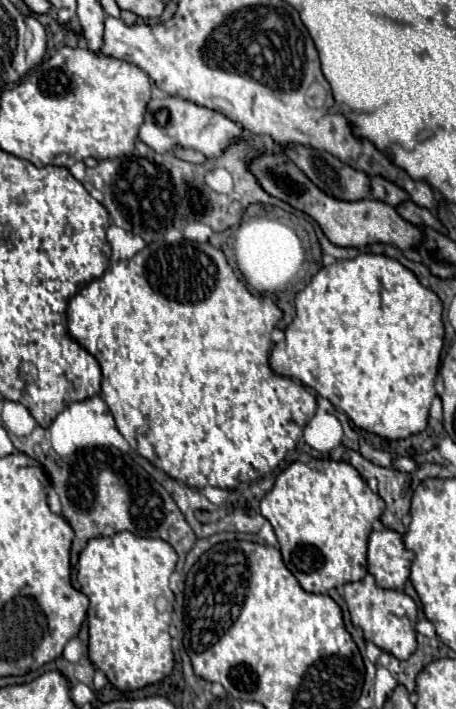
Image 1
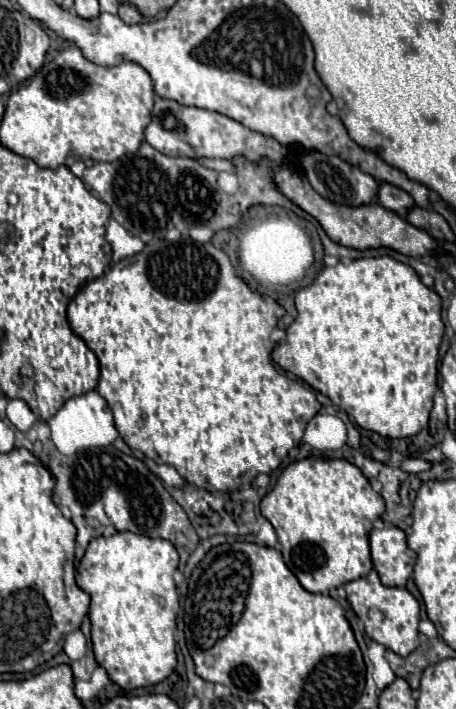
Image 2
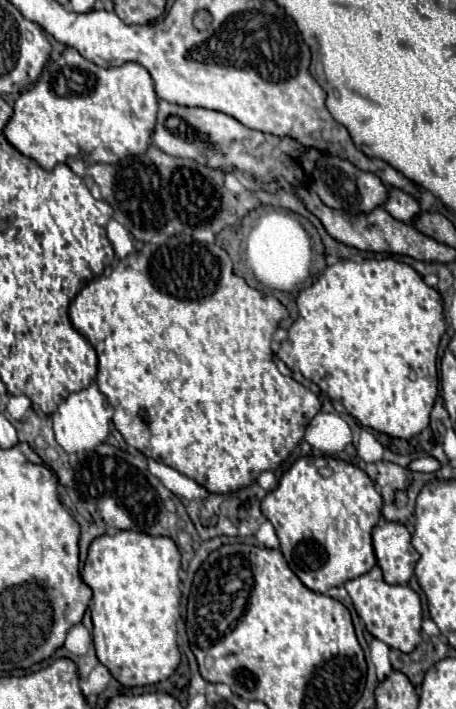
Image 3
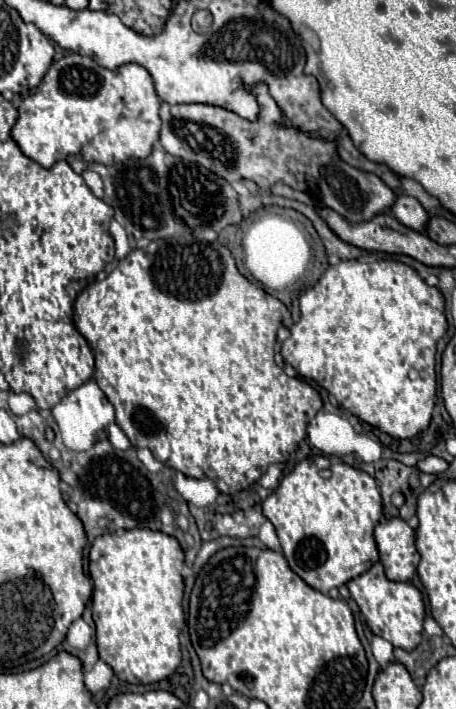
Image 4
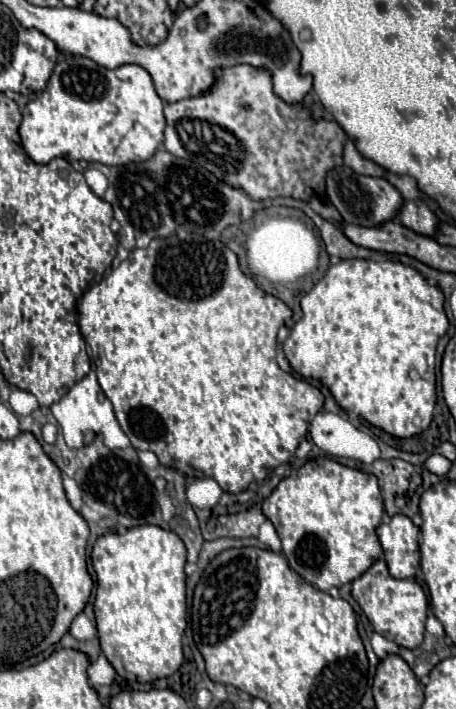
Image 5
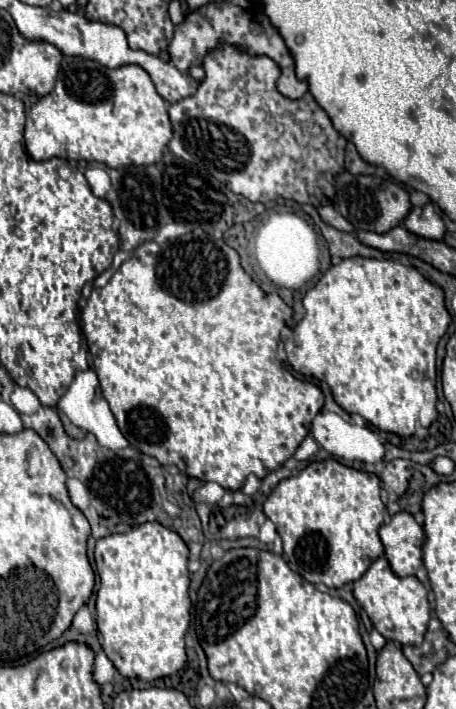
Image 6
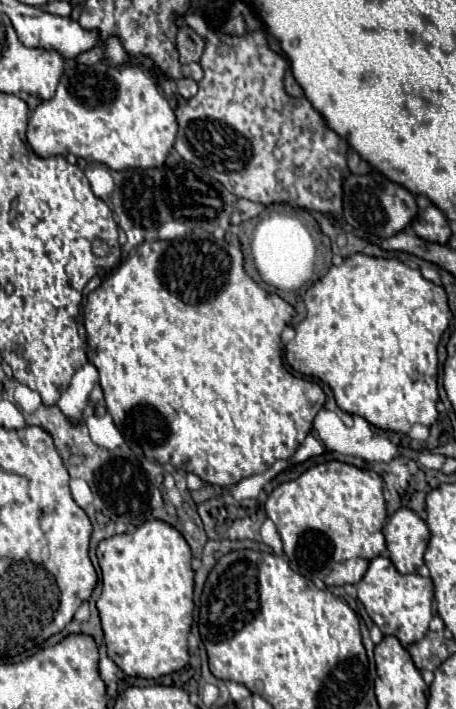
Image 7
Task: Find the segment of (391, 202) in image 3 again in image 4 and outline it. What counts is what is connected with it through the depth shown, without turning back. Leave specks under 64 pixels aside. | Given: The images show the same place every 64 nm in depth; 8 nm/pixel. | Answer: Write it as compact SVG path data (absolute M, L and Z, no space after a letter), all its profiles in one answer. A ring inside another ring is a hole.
M398 194L390 212L400 220L404 222L408 228L412 230L418 230L418 232L424 232L426 228L426 222L428 222L428 214L424 212L422 204L412 198L412 196L406 196L406 194Z

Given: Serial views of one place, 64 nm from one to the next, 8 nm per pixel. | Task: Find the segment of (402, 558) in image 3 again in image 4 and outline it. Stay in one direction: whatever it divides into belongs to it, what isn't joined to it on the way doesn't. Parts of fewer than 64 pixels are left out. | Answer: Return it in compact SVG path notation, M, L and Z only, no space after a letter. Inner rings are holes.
M390 518L376 526L374 538L388 580L408 582L420 562L414 546L414 530L402 518Z

